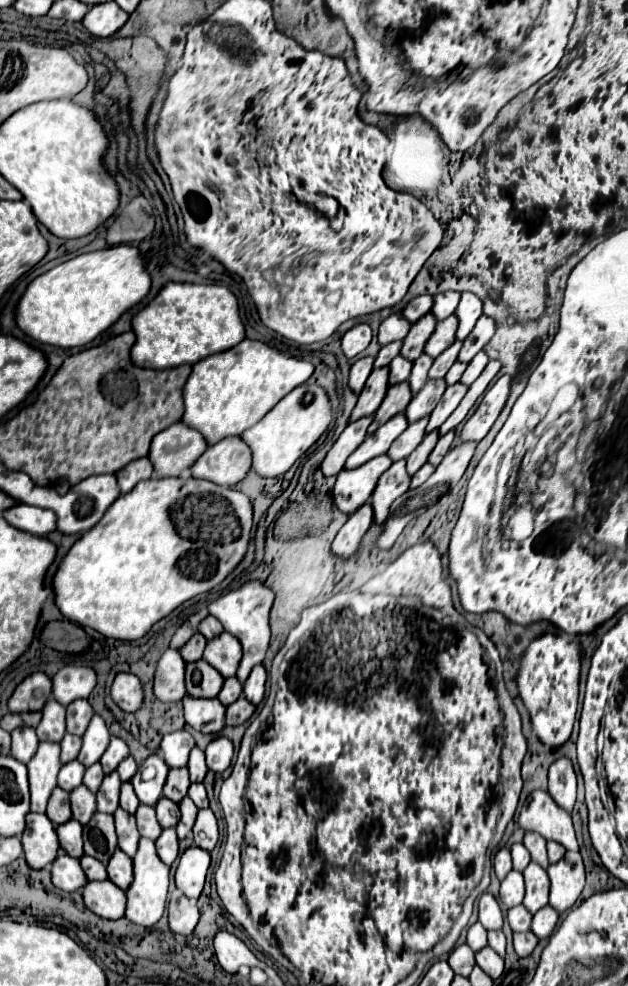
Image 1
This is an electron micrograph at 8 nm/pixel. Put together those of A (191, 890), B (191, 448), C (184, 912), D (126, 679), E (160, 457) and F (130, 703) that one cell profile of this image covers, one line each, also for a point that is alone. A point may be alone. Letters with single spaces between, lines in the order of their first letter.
A
B E
C
D F

